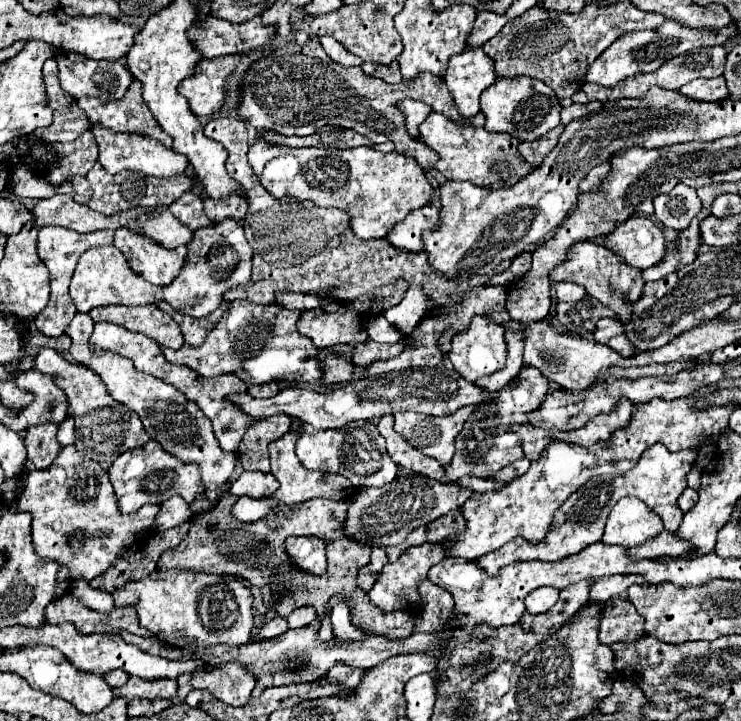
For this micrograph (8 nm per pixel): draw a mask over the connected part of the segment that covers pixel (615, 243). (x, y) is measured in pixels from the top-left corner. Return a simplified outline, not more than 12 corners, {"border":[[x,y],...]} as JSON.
{"border":[[633,216],[603,244],[639,270],[659,264],[663,230]]}

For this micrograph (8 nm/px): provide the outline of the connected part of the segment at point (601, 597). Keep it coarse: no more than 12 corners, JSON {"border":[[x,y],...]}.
{"border":[[641,576],[597,578],[589,598],[605,602],[631,584],[649,586]]}

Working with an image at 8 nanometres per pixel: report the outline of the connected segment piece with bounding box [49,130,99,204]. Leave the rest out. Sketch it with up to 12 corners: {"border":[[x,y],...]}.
{"border":[[91,130],[75,142],[53,144],[61,156],[51,184],[73,184],[73,200],[89,204],[87,182],[97,162]]}

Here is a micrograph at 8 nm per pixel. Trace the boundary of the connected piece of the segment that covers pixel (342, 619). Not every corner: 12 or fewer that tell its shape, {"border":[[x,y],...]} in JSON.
{"border":[[345,604],[333,608],[333,636],[359,640],[361,630],[351,624]]}

